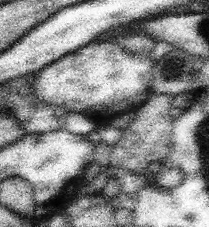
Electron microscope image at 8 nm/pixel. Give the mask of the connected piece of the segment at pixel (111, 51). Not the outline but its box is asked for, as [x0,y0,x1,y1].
[33,39,155,125]

